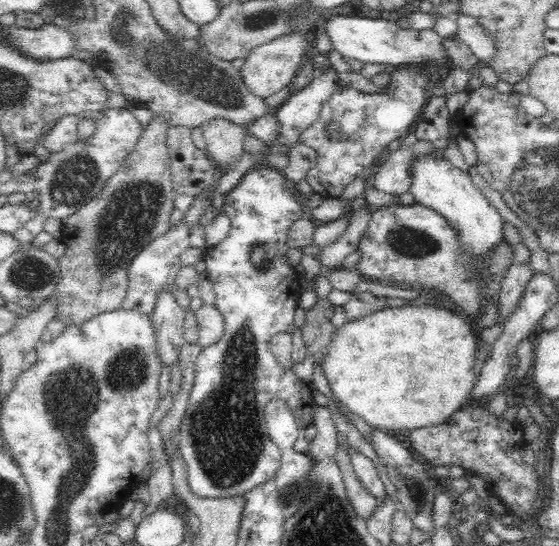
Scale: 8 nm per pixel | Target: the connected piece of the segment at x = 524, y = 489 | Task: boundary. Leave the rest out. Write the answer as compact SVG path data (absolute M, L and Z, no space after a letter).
M489 399L467 402L449 421L408 430L402 440L434 466L459 466L465 473L474 473L484 482L491 495L501 498L516 522L528 514L538 497L539 475L536 469L521 458L526 446L523 430L517 422L495 416L489 409Z

